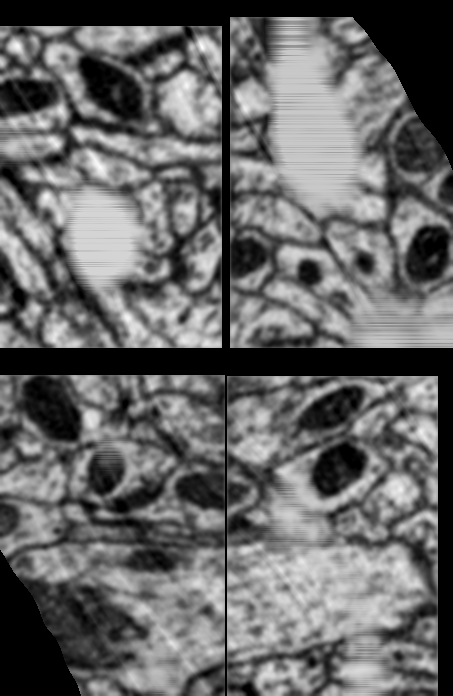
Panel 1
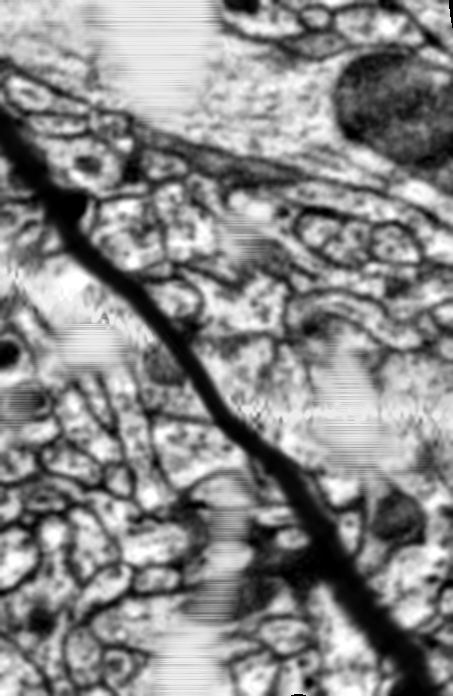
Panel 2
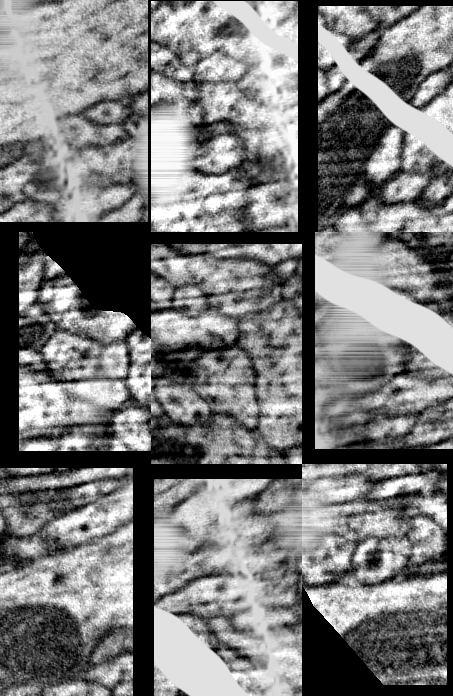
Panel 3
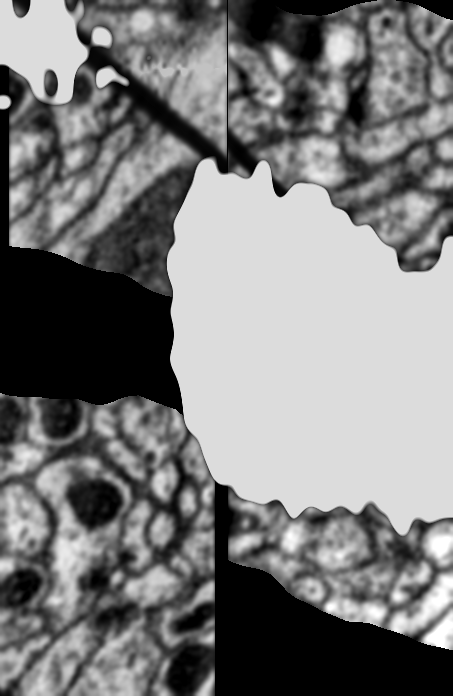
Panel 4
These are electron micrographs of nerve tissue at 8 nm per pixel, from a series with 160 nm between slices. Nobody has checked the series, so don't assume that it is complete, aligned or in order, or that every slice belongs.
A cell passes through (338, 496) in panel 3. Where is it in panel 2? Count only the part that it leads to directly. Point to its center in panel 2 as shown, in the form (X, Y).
(403, 336)

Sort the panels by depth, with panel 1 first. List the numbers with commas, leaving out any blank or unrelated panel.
1, 4, 2, 3

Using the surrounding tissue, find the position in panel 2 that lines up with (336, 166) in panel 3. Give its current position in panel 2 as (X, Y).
(290, 569)

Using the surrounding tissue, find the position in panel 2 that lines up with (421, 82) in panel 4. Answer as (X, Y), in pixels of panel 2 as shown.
(49, 438)

